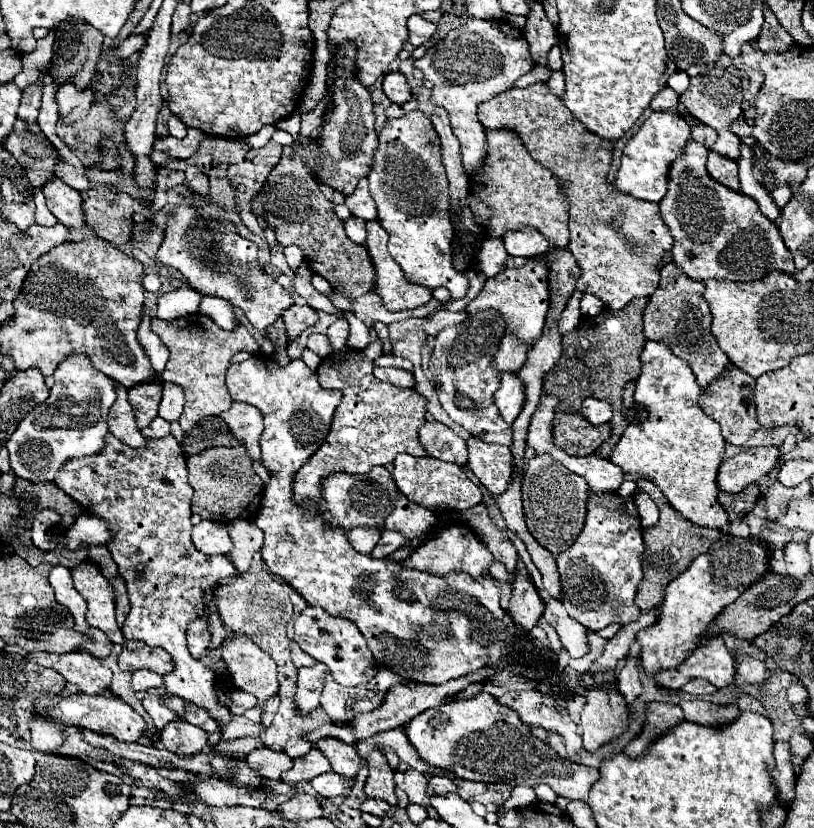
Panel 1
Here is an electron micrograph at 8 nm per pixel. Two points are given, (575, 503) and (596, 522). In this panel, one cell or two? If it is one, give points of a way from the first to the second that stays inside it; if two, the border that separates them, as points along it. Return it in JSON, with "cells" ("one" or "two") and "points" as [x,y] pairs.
{"cells":"two","points":[[556,557],[565,552],[567,548],[570,548],[583,531],[588,512],[587,504],[590,491]]}

